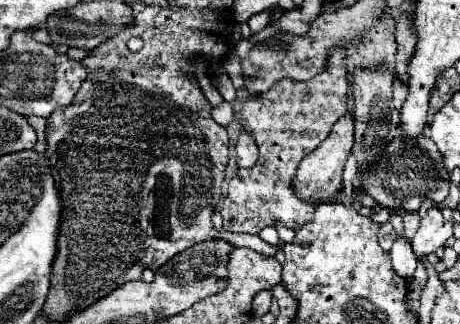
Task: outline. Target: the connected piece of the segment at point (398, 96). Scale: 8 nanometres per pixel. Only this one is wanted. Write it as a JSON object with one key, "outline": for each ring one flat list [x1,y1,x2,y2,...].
{"outline":[[395,78,392,88,394,106,398,111,400,111,408,94,408,86,402,83,399,79]]}

